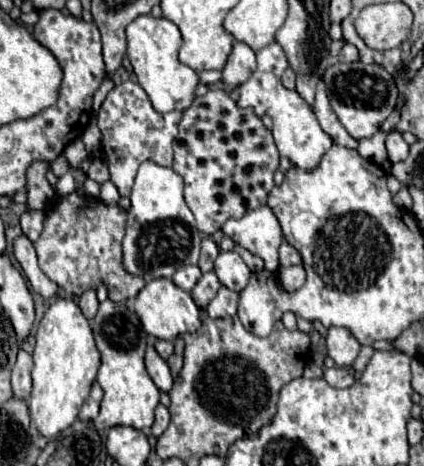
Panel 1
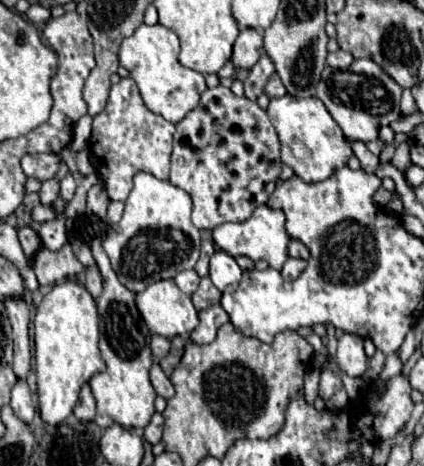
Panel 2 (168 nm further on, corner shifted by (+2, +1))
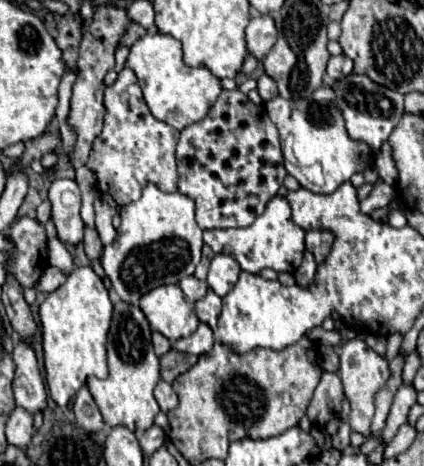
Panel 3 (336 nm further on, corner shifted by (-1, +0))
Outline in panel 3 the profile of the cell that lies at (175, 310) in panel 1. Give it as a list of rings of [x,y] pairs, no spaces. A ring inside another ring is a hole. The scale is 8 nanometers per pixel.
[[[164,284],[140,298],[140,308],[146,314],[150,328],[164,334],[170,342],[188,338],[200,320],[194,312],[194,304],[184,298],[180,286]]]

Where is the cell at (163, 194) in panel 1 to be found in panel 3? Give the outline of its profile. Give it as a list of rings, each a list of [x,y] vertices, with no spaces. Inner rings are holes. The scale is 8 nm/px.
[[[146,184],[142,190],[142,196],[136,202],[130,202],[122,206],[120,210],[122,224],[116,230],[116,238],[112,244],[104,246],[102,252],[102,268],[106,276],[110,278],[114,292],[132,304],[138,304],[140,296],[150,292],[156,286],[162,284],[178,284],[180,278],[186,278],[194,274],[196,264],[200,262],[202,254],[202,230],[198,228],[194,220],[194,200],[180,194],[180,192],[162,192],[156,184]]]

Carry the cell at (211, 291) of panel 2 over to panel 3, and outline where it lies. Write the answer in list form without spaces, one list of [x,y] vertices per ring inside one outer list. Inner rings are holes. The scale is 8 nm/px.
[[[208,290],[206,296],[196,302],[196,316],[200,318],[200,322],[206,322],[212,328],[216,328],[216,318],[220,310],[222,310],[222,300],[212,290]]]

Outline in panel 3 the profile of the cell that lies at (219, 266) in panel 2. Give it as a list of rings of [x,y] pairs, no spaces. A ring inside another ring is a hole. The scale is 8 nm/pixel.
[[[216,254],[212,258],[210,270],[208,270],[208,286],[218,296],[226,296],[238,282],[238,276],[240,276],[240,266],[232,256]]]

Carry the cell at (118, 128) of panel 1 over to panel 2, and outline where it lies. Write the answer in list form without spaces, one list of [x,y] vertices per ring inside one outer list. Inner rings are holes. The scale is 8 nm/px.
[[[131,77],[121,79],[109,91],[109,101],[103,113],[93,119],[93,133],[89,149],[97,157],[97,173],[113,201],[125,201],[131,187],[133,175],[139,171],[151,173],[157,179],[169,179],[169,157],[173,147],[175,125],[163,117],[151,113]]]

